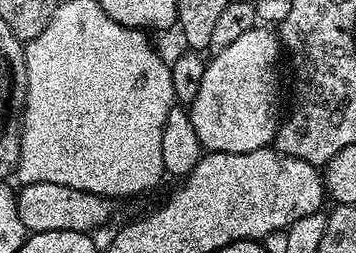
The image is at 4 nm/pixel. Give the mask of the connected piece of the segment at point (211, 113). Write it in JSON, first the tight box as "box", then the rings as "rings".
{"box":[189,28,281,154],"rings":[[[267,28],[251,29],[234,40],[223,51],[213,55],[207,62],[205,76],[201,76],[201,88],[189,104],[191,124],[197,134],[197,143],[204,151],[217,154],[244,154],[262,150],[274,139],[277,118],[271,115],[271,85],[275,82],[275,57],[281,54],[281,44]]]}

